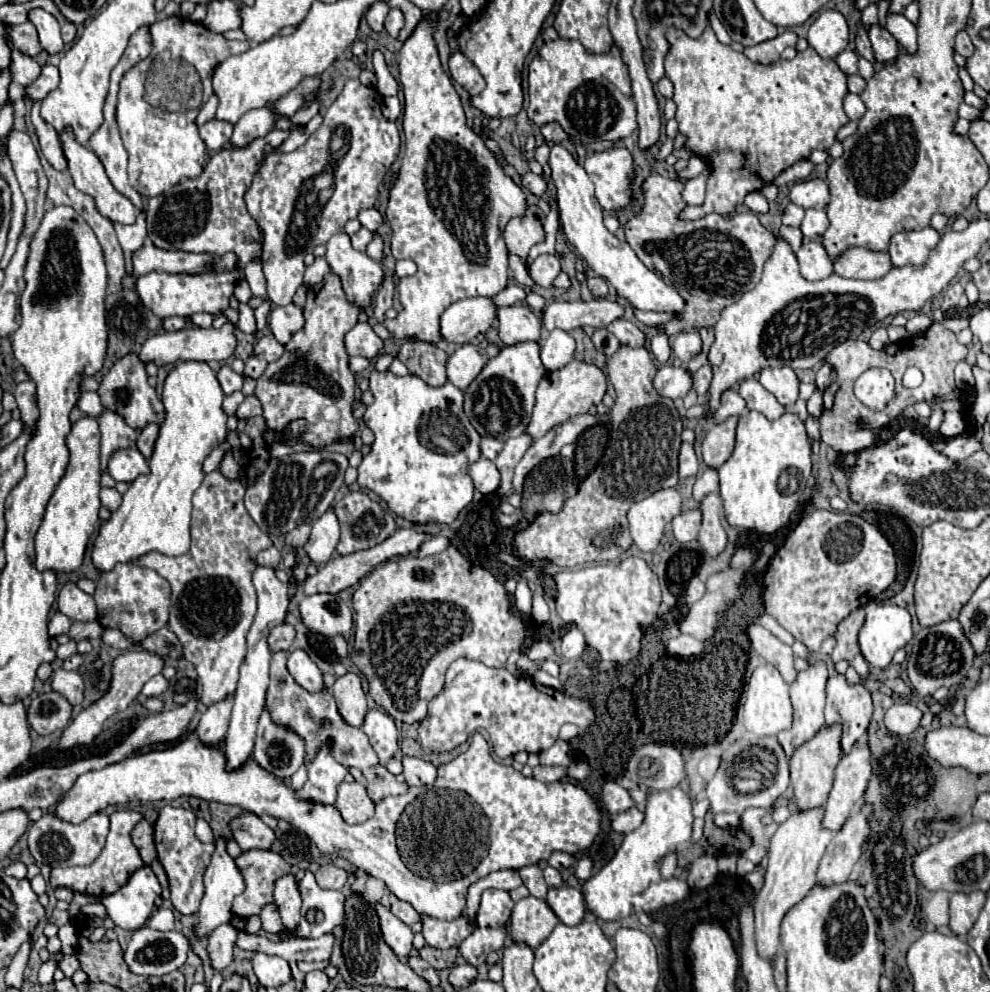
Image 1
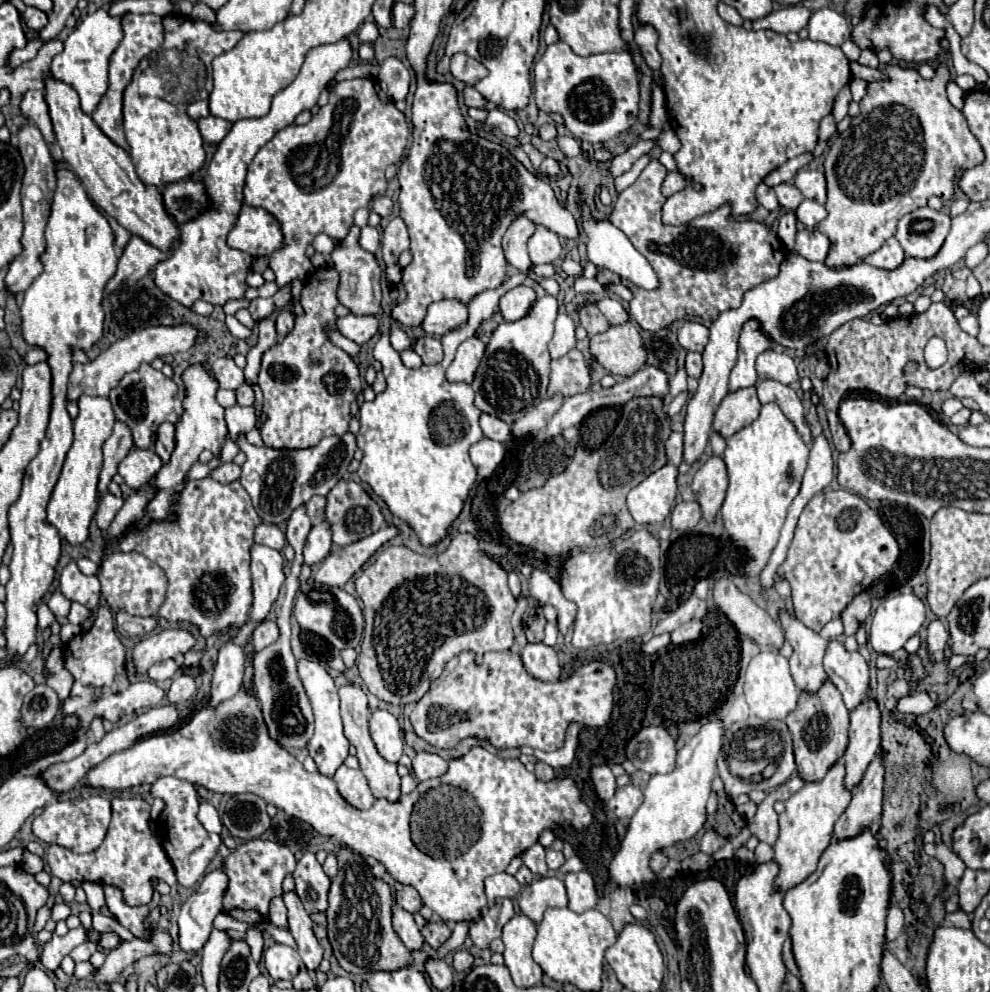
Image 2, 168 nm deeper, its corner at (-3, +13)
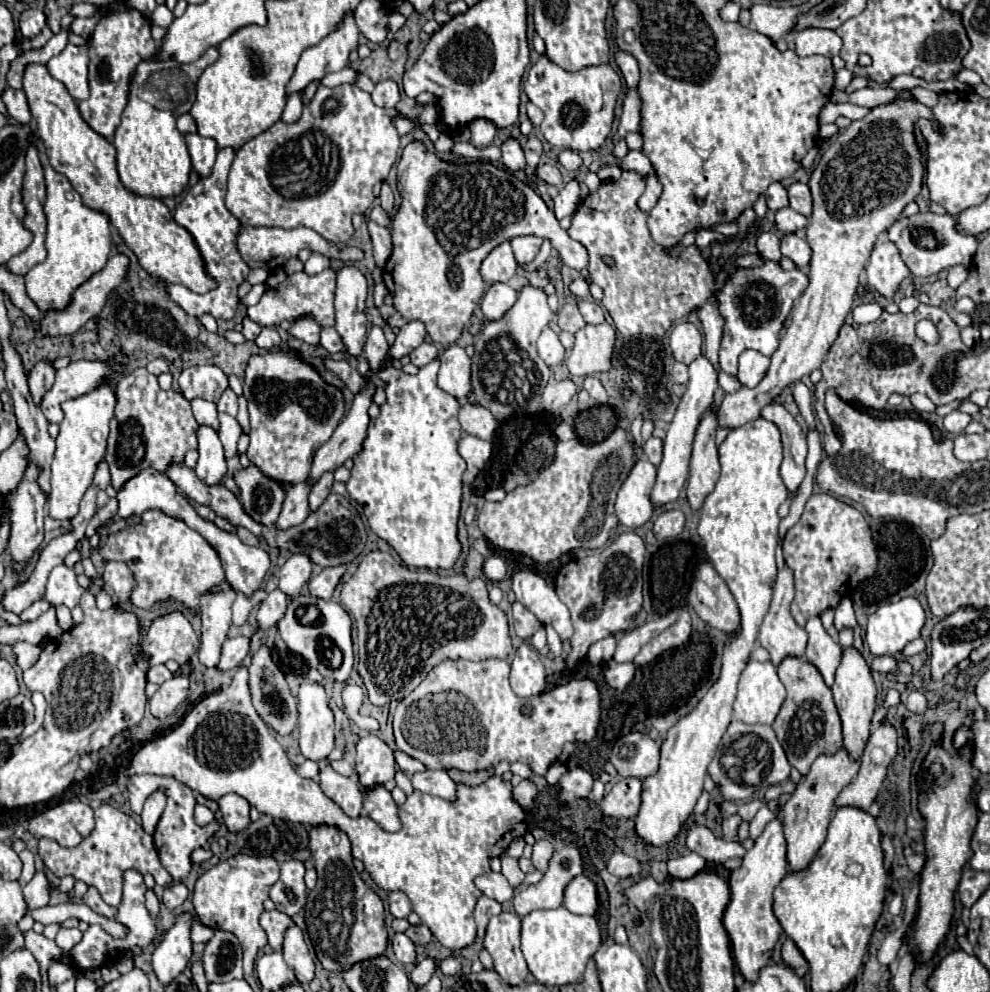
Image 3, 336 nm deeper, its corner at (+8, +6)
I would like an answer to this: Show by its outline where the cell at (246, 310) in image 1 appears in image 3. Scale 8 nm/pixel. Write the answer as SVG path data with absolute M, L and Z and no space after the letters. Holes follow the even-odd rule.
M325 269L325 271L321 271L319 275L313 275L313 277L305 275L303 271L289 275L287 281L283 281L275 289L267 289L265 295L261 297L261 301L257 305L249 307L247 313L261 327L275 327L285 319L295 321L295 319L301 319L305 315L311 315L313 321L317 321L321 327L329 327L329 325L335 323L335 309L333 309L335 279L337 279L337 275L331 269Z

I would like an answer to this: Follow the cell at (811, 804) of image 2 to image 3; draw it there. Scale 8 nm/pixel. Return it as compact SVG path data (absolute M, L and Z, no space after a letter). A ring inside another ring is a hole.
M839 749L833 755L821 755L813 761L811 771L805 775L805 781L795 789L789 801L781 809L781 821L785 825L787 839L787 863L789 871L801 871L809 865L817 849L825 841L827 825L831 821L831 813L835 807L835 799L845 785L849 785L861 767L859 759L849 757L845 749Z

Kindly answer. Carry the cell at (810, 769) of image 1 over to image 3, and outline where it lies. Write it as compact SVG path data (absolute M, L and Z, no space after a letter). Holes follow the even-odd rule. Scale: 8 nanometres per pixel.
M785 657L785 661L777 665L777 675L787 689L787 697L773 721L773 729L787 753L789 763L799 769L801 775L807 775L811 763L819 755L831 755L841 749L839 713L835 709L831 689L825 685L821 673L817 673L817 667L805 657Z

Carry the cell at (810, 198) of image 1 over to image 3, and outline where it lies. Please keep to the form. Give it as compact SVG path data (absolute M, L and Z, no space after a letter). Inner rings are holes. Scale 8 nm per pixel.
M793 183L789 189L789 207L797 213L809 217L811 215L811 191L803 183Z

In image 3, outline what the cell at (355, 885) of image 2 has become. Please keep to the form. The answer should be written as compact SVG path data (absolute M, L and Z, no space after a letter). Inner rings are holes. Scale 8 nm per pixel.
M331 825L311 827L309 851L319 879L307 895L305 923L321 965L329 971L345 971L351 963L385 953L387 929L383 923L383 903L377 893L361 881L353 867L347 835Z

